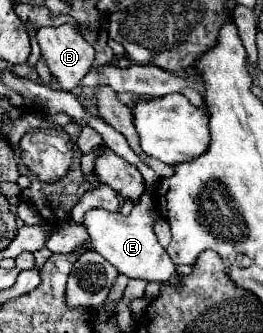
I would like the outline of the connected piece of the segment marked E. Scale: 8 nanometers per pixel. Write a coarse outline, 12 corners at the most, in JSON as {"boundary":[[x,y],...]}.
{"boundary":[[153,197],[131,215],[93,209],[91,247],[131,279],[177,287],[153,235]]}

